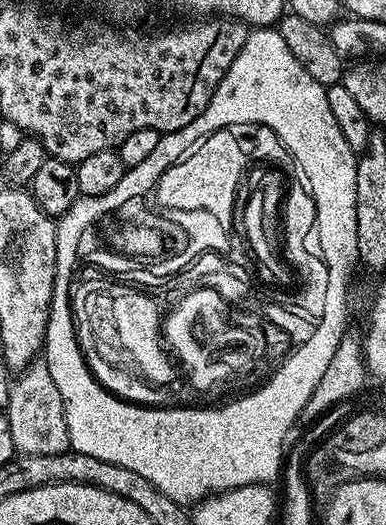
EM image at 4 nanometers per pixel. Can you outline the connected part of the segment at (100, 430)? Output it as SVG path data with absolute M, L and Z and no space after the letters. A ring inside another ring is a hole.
M259 27L251 30L247 34L244 45L240 49L240 53L236 57L236 61L232 61L230 71L224 73L224 77L220 81L220 85L216 89L216 93L212 93L212 101L208 101L206 106L214 117L218 117L223 125L232 121L261 121L261 123L274 123L275 130L279 131L282 139L286 139L290 143L290 147L294 147L294 156L292 156L295 164L308 165L308 173L311 174L312 179L316 182L315 194L316 202L320 204L320 222L323 228L323 240L326 242L326 247L332 252L334 260L332 261L332 271L336 277L336 304L331 302L324 309L322 314L322 327L312 331L306 339L301 342L300 349L292 353L290 363L286 363L286 347L290 347L290 336L288 331L262 331L262 335L266 335L266 339L262 339L262 335L206 335L206 339L210 339L210 347L206 347L206 343L202 343L202 339L198 339L198 335L190 335L188 337L184 333L184 343L178 349L180 351L180 373L184 375L184 379L180 377L172 377L172 381L130 381L136 379L132 377L134 369L120 369L120 343L118 343L118 321L116 321L116 301L124 297L124 289L134 287L134 275L140 271L140 261L132 261L130 255L136 255L136 251L132 249L130 243L130 235L122 235L122 229L114 231L114 237L110 237L110 241L102 241L102 243L78 243L78 235L82 235L82 231L86 231L86 227L90 227L90 223L94 223L94 219L98 219L98 215L102 215L102 208L105 211L110 211L110 207L118 207L118 203L122 203L122 199L130 199L130 195L138 195L140 187L132 181L132 172L127 170L124 177L120 177L120 185L116 185L116 189L108 189L108 193L104 193L100 197L88 197L83 195L72 205L72 209L68 209L68 213L64 213L56 223L58 228L58 248L56 249L56 277L54 278L54 296L52 297L52 305L50 306L50 320L48 321L48 329L46 330L46 342L44 344L44 360L52 378L56 381L56 386L60 389L60 394L63 398L64 413L67 414L68 433L70 434L70 446L77 449L80 453L88 453L91 457L102 457L104 461L112 461L112 465L124 465L124 469L132 469L135 473L140 473L140 477L144 477L147 481L152 481L152 485L156 485L156 489L160 489L160 493L164 493L168 497L172 497L172 501L181 503L183 505L197 505L204 499L210 498L215 493L223 491L231 491L237 487L244 485L252 485L253 483L261 483L263 485L270 485L281 476L282 468L284 466L284 451L278 447L286 447L288 440L283 435L276 435L272 431L272 423L266 415L266 411L274 411L274 419L280 419L282 427L286 427L291 432L295 430L296 424L302 418L302 410L304 405L308 405L308 397L312 397L316 385L320 385L320 377L324 377L324 369L328 369L328 361L332 361L332 353L336 353L336 345L340 345L343 335L347 332L347 326L342 326L342 318L346 315L346 306L349 305L350 299L346 296L346 290L349 289L350 283L346 280L346 275L350 275L354 271L354 266L359 266L360 260L358 257L358 250L356 249L356 169L358 168L359 156L350 148L348 141L344 141L344 133L340 133L340 125L336 125L336 117L332 117L332 109L328 105L326 98L326 88L320 85L320 81L312 81L312 76L309 75L308 69L304 69L304 65L300 65L300 61L296 61L296 57L292 57L292 52L288 50L288 45L284 45L284 37L280 37L280 33L274 27ZM234 351L238 351L238 355L246 355L246 351L250 351L250 355L258 355L258 359L262 359L262 355L266 355L266 367L258 367L258 363L246 363L246 359L222 359L222 355L234 355ZM106 387L112 387L120 393L124 393L126 397L132 399L152 399L154 391L166 391L166 397L170 403L178 403L176 395L184 393L184 387L198 391L200 393L200 403L208 401L208 403L216 403L220 407L226 407L226 411L207 411L208 407L202 405L202 409L198 411L134 411L134 407L122 407L122 403L114 403L114 399L110 399L110 395L102 395L102 391ZM282 403L286 403L286 407L296 407L296 409L286 409L282 411Z

